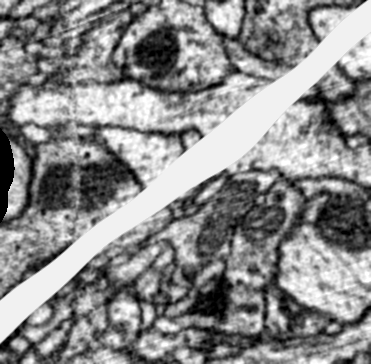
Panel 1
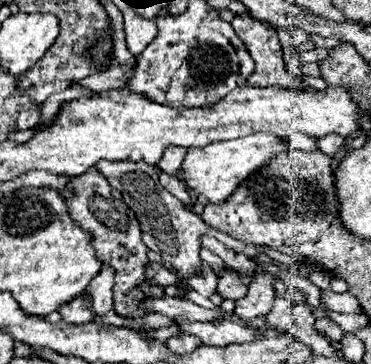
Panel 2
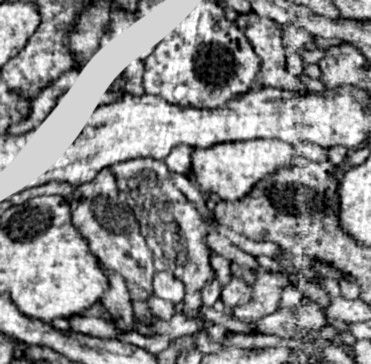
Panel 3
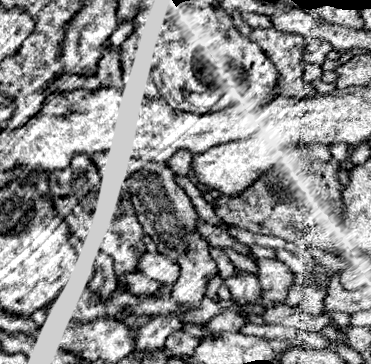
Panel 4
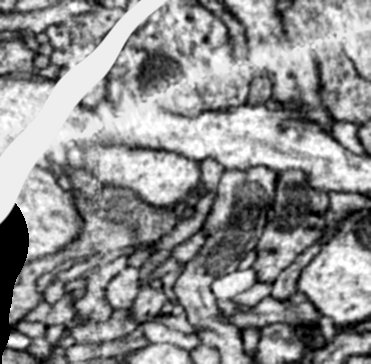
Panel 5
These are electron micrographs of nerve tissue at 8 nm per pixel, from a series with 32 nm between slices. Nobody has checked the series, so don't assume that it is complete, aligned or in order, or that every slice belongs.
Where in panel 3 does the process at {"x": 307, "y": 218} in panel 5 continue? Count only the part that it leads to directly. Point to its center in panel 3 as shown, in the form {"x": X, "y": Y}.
{"x": 109, "y": 230}

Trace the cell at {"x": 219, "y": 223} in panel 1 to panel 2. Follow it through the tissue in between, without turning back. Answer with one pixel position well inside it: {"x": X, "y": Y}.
{"x": 167, "y": 229}

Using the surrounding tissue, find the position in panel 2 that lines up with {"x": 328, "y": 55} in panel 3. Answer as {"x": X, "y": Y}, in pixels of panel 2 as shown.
{"x": 328, "y": 56}

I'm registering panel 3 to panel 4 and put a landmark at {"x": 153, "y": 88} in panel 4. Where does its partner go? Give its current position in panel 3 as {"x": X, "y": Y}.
{"x": 156, "y": 89}

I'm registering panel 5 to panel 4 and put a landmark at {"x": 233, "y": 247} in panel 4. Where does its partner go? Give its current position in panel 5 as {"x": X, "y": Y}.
{"x": 161, "y": 261}

